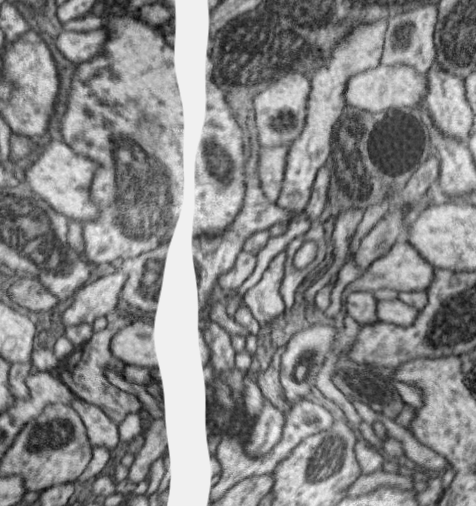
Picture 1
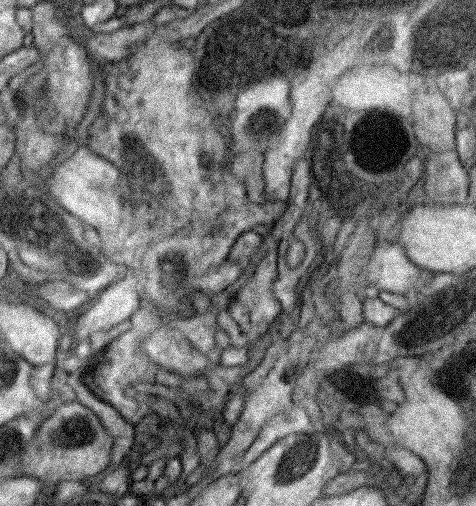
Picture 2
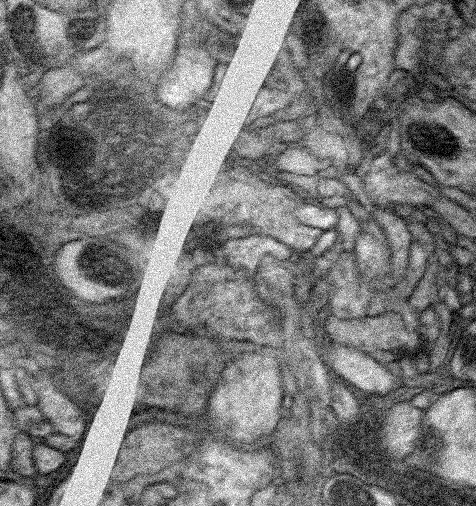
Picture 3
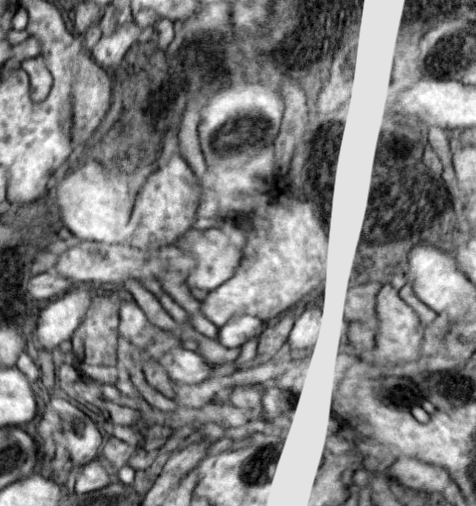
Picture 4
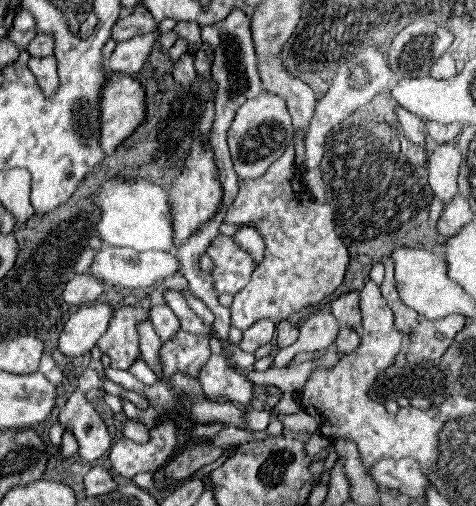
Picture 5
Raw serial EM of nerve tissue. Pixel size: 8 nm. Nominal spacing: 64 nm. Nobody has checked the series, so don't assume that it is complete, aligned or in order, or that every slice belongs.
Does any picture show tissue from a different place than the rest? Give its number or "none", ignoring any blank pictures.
none

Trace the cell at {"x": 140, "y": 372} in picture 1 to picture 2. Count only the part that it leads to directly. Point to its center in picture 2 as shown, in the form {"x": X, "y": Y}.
{"x": 164, "y": 378}

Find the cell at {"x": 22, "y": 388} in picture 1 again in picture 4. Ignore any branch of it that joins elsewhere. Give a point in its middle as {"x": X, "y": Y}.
{"x": 27, "y": 367}

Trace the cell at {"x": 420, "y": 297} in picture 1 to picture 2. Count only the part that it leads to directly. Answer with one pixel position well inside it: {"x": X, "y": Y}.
{"x": 399, "y": 302}

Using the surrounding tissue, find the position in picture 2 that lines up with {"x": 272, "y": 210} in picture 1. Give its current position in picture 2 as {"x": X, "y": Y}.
{"x": 256, "y": 209}

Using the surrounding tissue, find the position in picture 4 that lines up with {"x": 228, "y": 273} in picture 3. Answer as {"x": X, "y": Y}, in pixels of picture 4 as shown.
{"x": 200, "y": 225}

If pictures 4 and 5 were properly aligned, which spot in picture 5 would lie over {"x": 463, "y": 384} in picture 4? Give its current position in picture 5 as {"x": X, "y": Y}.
{"x": 438, "y": 379}

